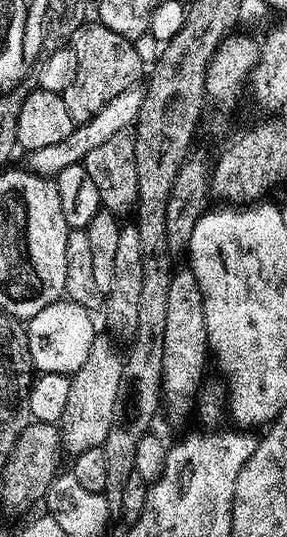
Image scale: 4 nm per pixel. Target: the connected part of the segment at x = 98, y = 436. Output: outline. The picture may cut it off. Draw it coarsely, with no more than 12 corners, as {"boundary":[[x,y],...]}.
{"boundary":[[118,357],[69,377],[64,452],[101,447],[119,417]]}

